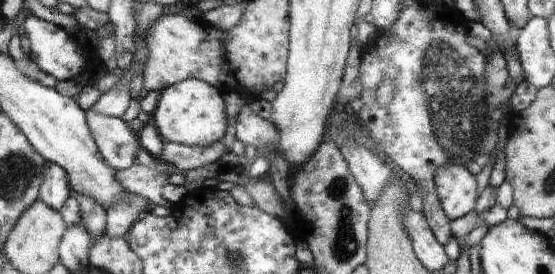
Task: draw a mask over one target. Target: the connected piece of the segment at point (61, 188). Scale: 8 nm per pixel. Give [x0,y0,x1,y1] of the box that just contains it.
[40,162,75,211]

